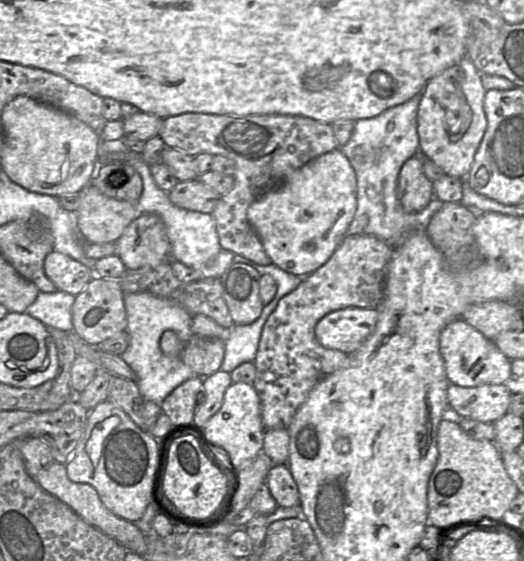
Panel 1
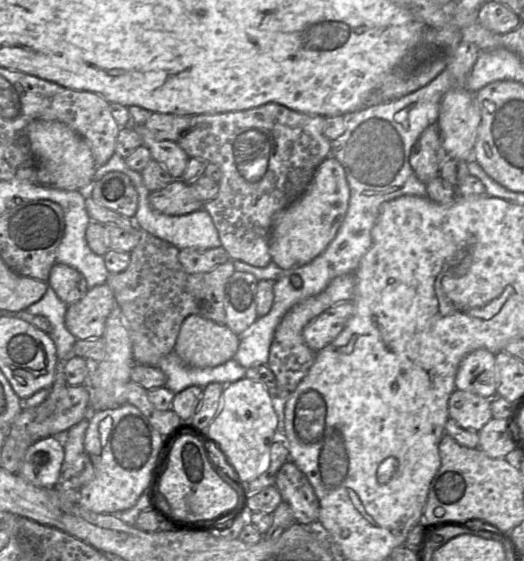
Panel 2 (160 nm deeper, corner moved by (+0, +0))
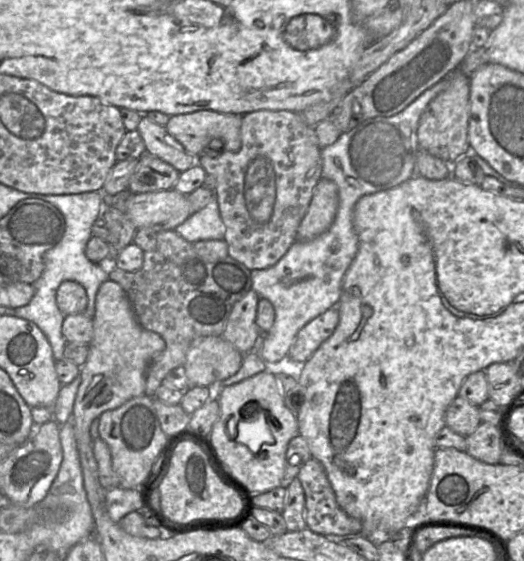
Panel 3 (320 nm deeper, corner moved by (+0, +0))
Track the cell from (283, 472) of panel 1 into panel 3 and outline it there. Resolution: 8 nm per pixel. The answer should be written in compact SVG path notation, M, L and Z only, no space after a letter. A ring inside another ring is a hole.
M315 459L307 461L300 469L297 479L301 482L305 494L305 522L308 529L323 536L330 534L339 536L362 535L361 522L347 515L339 507L325 469L319 461Z

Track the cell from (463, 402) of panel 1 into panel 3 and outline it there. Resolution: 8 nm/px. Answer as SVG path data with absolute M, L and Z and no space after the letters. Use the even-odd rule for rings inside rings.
M457 396L445 414L445 424L454 432L465 437L472 434L482 422L479 406Z

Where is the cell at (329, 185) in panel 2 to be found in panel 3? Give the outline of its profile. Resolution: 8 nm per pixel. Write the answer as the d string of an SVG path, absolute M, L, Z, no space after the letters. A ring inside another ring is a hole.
M321 178L313 190L313 196L302 219L297 240L309 241L323 234L332 225L339 205L337 185L328 179Z

